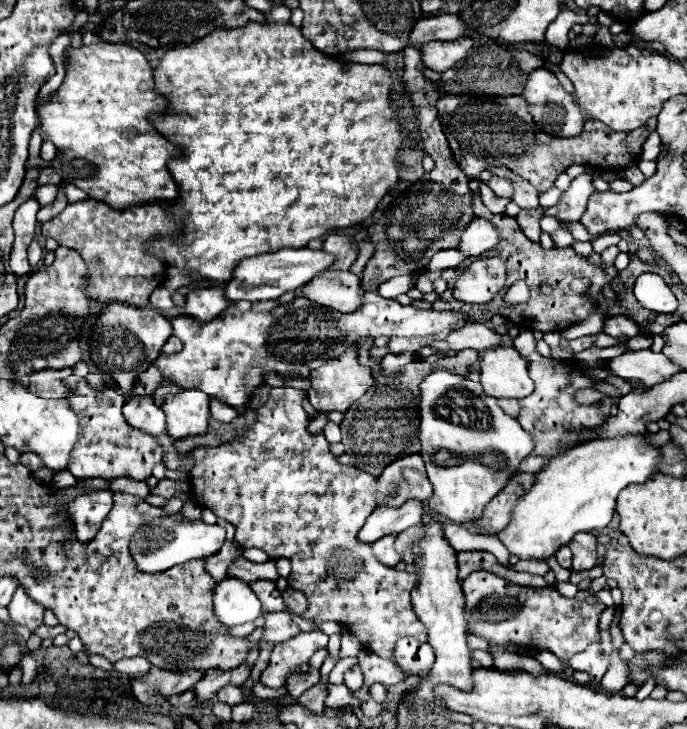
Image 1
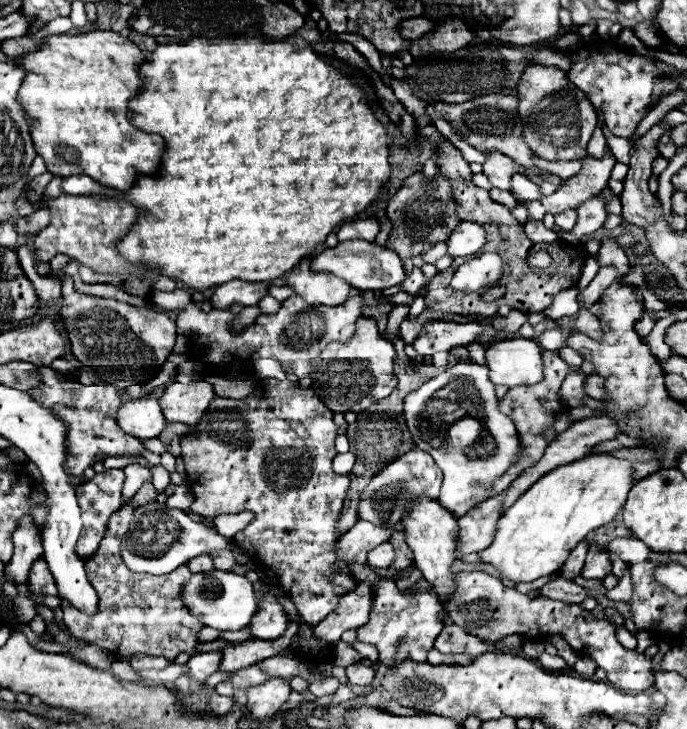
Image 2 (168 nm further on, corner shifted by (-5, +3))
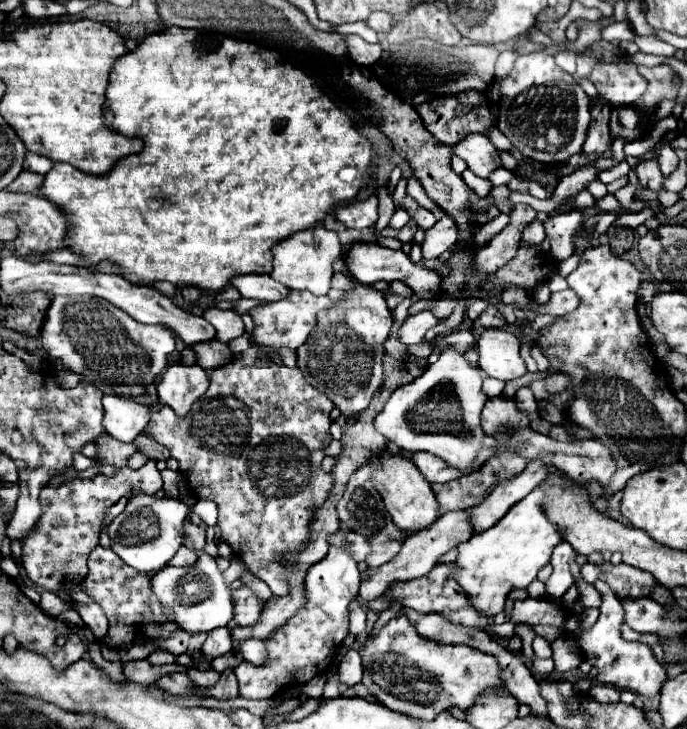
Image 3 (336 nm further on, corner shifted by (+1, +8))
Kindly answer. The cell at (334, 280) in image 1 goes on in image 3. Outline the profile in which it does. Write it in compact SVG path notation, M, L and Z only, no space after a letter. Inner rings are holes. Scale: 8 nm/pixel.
M319 221L313 229L293 233L291 237L279 241L271 249L271 253L273 253L271 277L275 281L283 283L289 289L309 289L315 295L327 295L333 277L333 263L341 255L341 243L337 233L325 229L323 221Z

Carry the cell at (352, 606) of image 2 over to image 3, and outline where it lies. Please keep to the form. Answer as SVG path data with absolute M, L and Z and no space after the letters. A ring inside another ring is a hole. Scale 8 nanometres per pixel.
M451 511L451 513L445 513L443 517L439 517L439 521L435 521L435 525L419 531L419 533L413 533L407 537L407 541L403 543L401 551L385 565L381 567L369 567L361 573L363 581L361 581L361 589L359 589L359 595L355 597L355 601L359 605L367 603L367 601L373 601L377 599L379 595L385 593L385 589L393 583L393 581L405 581L405 579L415 579L415 577L423 577L425 573L429 573L433 569L435 563L439 563L439 557L443 553L447 553L449 549L457 547L459 543L463 541L469 541L473 535L473 529L471 529L471 523L469 523L469 517L467 517L467 511Z

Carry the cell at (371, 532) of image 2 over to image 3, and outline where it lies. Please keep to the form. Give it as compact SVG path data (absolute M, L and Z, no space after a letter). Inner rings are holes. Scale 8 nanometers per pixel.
M329 547L323 561L309 567L305 575L307 603L285 625L265 639L267 659L261 667L243 661L233 669L239 679L239 693L245 699L273 699L289 685L305 685L315 675L327 673L335 649L341 647L349 625L349 603L359 593L359 569L355 559L343 549Z

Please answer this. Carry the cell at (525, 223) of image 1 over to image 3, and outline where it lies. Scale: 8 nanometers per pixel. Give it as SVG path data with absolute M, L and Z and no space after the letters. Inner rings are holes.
M531 221L531 225L527 225L527 229L523 231L523 241L527 241L529 245L541 245L545 241L545 229L541 221Z

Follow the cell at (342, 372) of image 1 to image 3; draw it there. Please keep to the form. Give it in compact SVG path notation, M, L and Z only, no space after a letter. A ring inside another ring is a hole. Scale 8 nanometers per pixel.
M355 283L331 309L317 313L315 329L297 349L297 367L315 389L327 393L341 409L341 415L353 417L369 405L371 397L383 385L383 341L389 337L391 325L393 315L385 295L373 287Z

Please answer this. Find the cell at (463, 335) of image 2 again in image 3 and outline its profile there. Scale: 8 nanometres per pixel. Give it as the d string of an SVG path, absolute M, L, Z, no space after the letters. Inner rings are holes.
M423 311L417 315L409 315L403 325L397 329L397 339L405 345L417 345L423 343L423 337L427 333L427 329L435 327L439 323L439 319L431 313L431 311Z

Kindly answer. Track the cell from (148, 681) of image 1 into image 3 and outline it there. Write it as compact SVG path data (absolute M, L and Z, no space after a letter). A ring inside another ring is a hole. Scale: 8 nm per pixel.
M223 627L223 629L213 629L205 643L203 643L203 653L209 657L219 657L225 655L233 649L233 641L231 641L231 629Z

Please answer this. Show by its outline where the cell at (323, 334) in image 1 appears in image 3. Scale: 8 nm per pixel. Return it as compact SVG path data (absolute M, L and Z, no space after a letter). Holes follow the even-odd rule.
M291 291L291 295L283 301L275 303L261 303L249 311L255 323L255 343L265 345L265 347L289 347L297 349L303 345L303 341L309 337L311 329L317 323L317 311L331 307L333 301L329 297L315 297L313 293L307 291Z

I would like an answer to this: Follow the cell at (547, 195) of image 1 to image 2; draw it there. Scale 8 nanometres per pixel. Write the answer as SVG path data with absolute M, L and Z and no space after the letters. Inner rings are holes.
M515 174L511 180L511 190L515 190L523 200L537 200L539 196L543 196L541 188L533 182L529 182L523 174Z

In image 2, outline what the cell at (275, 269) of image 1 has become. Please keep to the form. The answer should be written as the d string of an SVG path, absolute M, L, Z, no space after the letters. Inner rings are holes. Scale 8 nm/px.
M347 240L347 242L339 242L335 248L325 248L319 256L315 254L311 258L311 270L313 272L331 272L331 274L347 280L359 292L365 292L365 290L381 292L381 290L401 284L405 280L403 264L397 258L397 254L393 254L393 250L389 250L389 248L381 248L381 246L377 246L373 242L365 242L365 240Z

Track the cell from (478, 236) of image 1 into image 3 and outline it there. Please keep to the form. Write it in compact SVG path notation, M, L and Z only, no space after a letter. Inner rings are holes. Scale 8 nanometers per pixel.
M443 215L427 233L421 243L421 255L423 259L435 259L443 251L447 251L455 241L459 239L459 227L449 215Z

